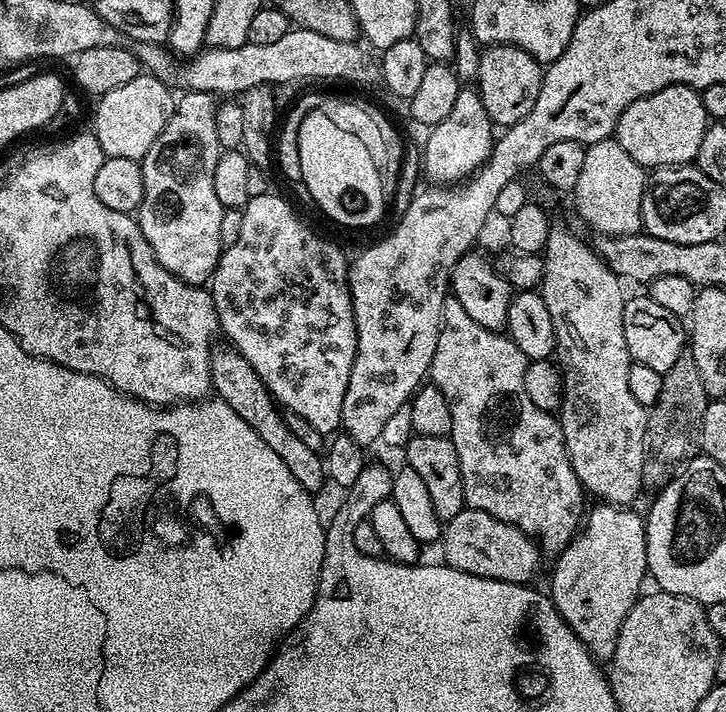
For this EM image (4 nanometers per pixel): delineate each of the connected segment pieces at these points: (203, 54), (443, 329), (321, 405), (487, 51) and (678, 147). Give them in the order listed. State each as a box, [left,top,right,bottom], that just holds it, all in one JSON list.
[[134,26,378,98],[430,294,586,554],[210,196,358,433],[476,44,544,126],[614,84,709,170]]

